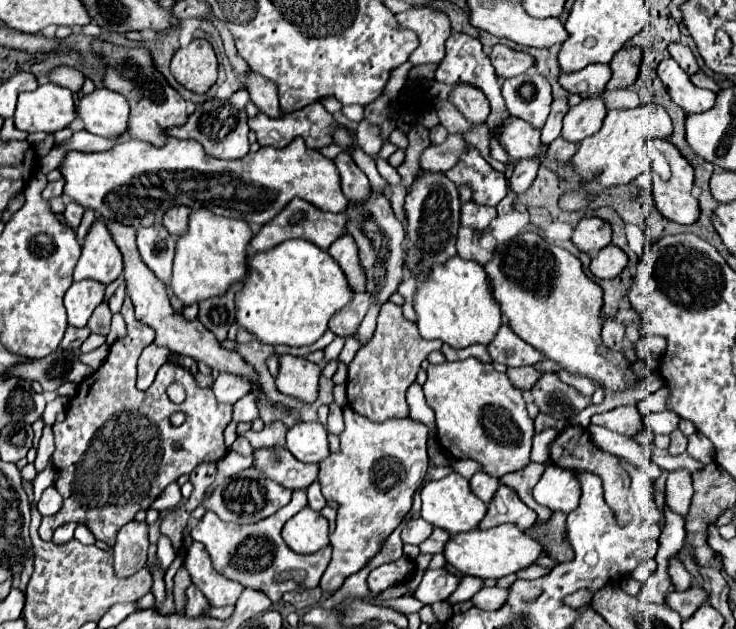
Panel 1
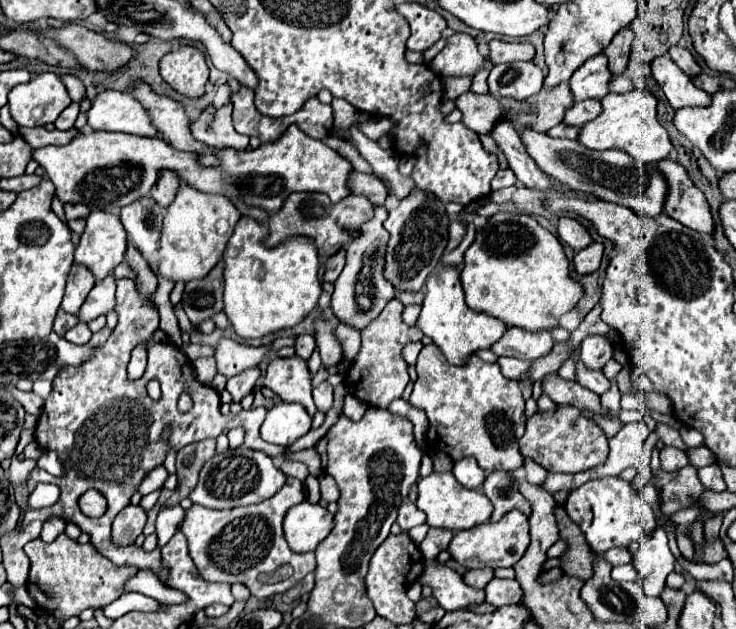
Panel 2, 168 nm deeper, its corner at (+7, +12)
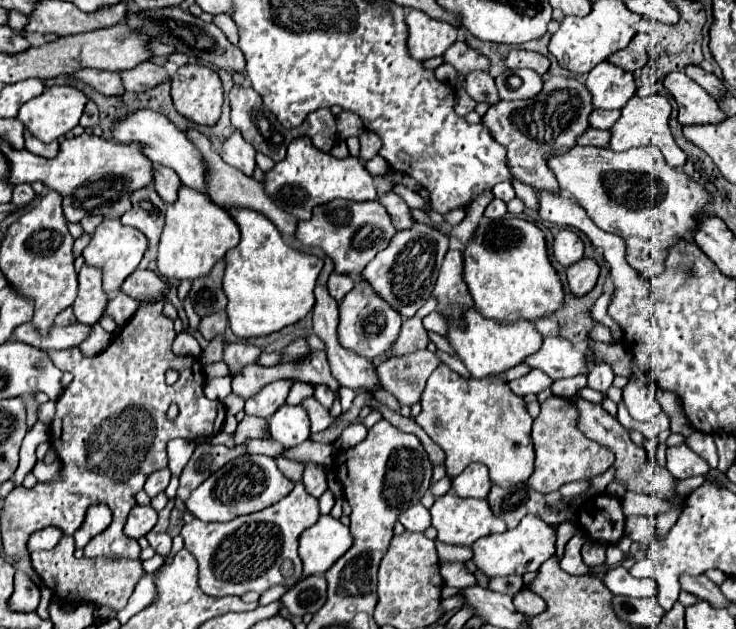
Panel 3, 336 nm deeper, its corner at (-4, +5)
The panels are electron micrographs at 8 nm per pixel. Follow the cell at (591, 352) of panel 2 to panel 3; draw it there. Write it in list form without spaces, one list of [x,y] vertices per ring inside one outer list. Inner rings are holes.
[[[601,361],[601,363],[595,363],[595,365],[593,365],[593,369],[589,371],[587,379],[589,379],[589,387],[593,387],[593,389],[597,389],[597,391],[605,393],[605,391],[611,387],[611,383],[613,383],[615,375],[613,375],[611,365]]]

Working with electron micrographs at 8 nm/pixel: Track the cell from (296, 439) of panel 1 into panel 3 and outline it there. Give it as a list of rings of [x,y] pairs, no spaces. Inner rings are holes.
[[[283,405],[279,407],[269,423],[271,435],[277,443],[281,443],[283,447],[297,447],[303,441],[307,441],[311,437],[311,423],[309,423],[309,415],[307,411],[297,405]]]

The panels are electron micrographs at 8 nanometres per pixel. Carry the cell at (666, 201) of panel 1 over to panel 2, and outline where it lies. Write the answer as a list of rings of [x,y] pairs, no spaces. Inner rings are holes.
[[[662,160],[658,164],[658,170],[666,176],[668,182],[664,212],[686,228],[712,236],[714,218],[710,214],[710,204],[706,196],[690,182],[686,170],[672,160]]]

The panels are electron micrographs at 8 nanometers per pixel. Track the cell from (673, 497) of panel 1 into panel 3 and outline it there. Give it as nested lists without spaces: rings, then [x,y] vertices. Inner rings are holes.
[[[683,443],[667,449],[667,469],[675,479],[687,479],[693,475],[707,475],[709,465]]]

